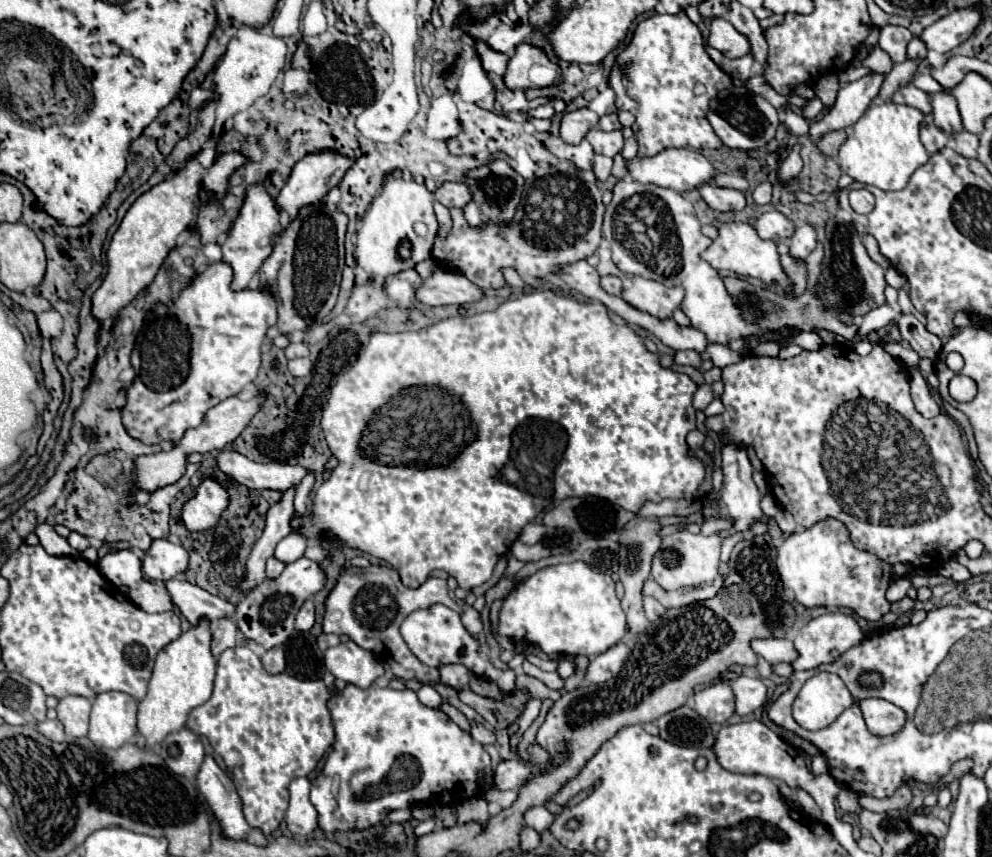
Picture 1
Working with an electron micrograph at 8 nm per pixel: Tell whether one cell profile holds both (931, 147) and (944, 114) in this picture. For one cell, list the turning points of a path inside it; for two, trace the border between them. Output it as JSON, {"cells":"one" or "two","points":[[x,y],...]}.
{"cells":"two","points":[[932,115],[932,119],[934,119],[935,126],[943,130],[943,132],[946,132],[948,135],[950,135]]}

